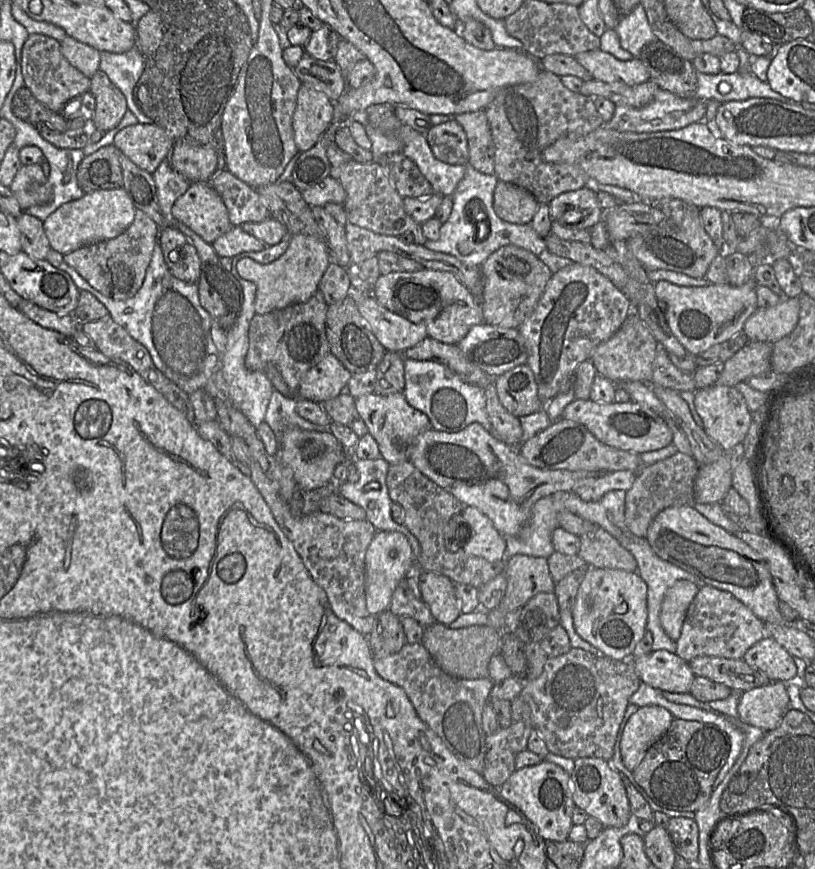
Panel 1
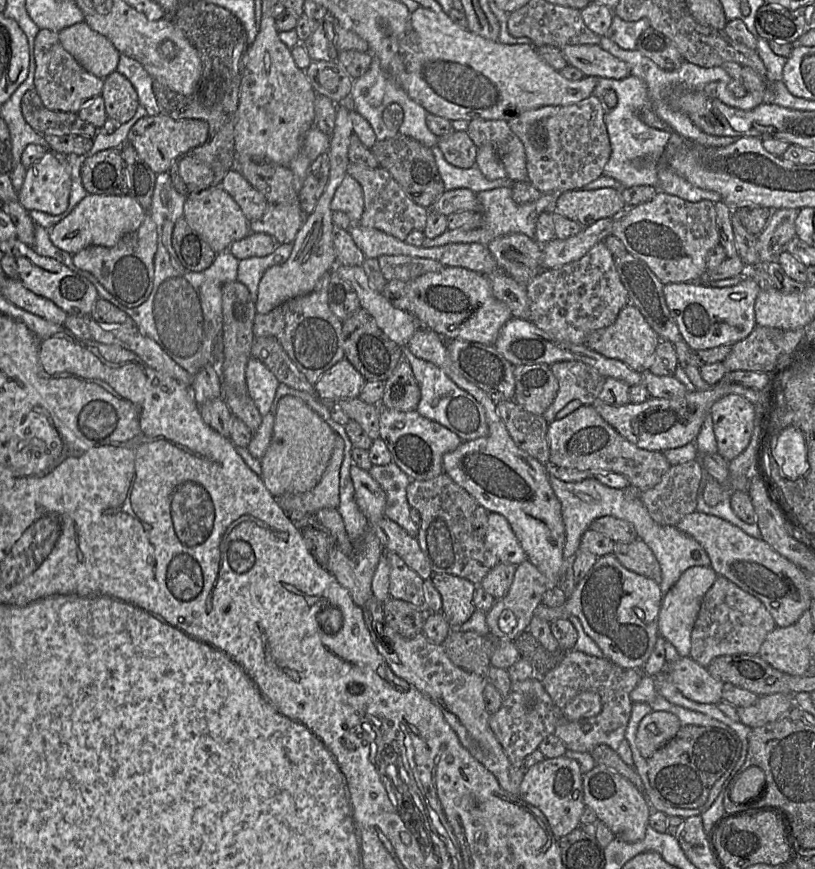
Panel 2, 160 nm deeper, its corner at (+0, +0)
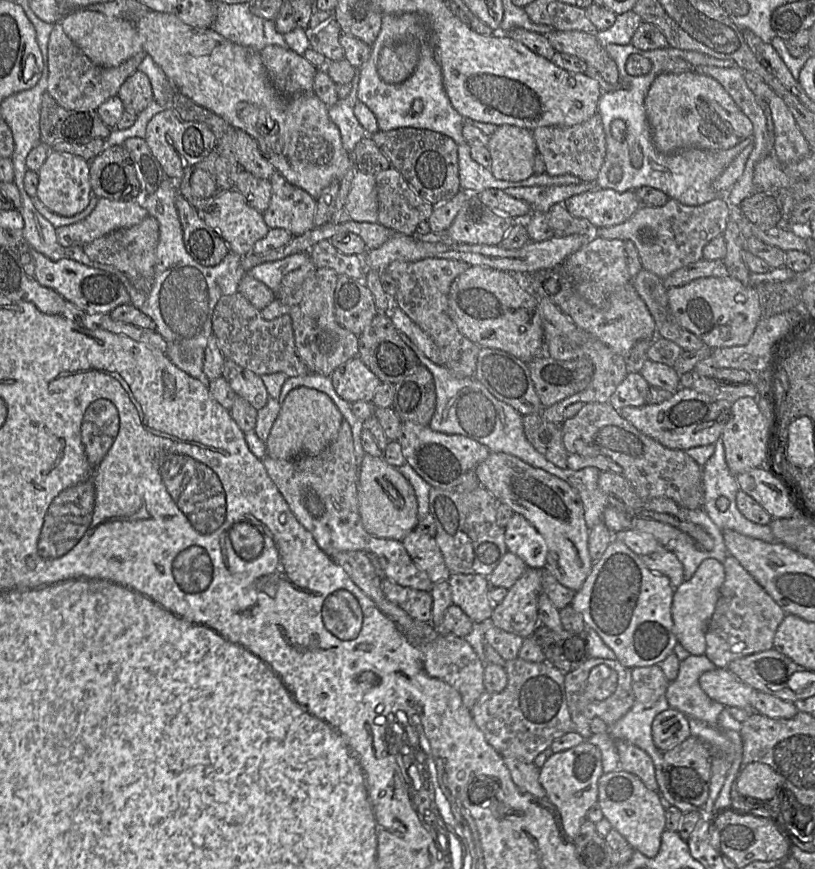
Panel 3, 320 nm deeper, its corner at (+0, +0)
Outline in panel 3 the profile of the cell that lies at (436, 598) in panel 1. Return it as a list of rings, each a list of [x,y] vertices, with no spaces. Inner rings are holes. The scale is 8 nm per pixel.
[[[453,573],[448,583],[453,605],[459,606],[474,623],[483,622],[491,617],[494,607],[488,599],[491,585],[487,576]]]

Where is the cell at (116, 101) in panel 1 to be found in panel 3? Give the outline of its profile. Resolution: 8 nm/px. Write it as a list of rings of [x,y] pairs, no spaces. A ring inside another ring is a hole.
[[[137,70],[121,85],[117,97],[121,99],[124,111],[138,115],[154,100],[148,76]]]

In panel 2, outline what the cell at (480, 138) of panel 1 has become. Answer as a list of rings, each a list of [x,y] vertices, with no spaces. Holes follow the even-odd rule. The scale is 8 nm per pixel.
[[[472,119],[469,121],[467,133],[478,148],[487,143],[494,146],[507,178],[514,182],[528,181],[524,145],[507,121]]]

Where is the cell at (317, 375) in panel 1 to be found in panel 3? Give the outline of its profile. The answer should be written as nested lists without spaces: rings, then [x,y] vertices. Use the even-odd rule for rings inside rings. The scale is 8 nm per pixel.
[[[359,357],[337,367],[330,378],[336,393],[350,403],[371,402],[376,389],[382,384]]]

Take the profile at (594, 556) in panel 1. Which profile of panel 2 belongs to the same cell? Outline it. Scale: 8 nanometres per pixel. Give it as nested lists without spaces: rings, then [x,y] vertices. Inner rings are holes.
[[[640,539],[623,543],[617,542],[613,555],[628,570],[655,580],[661,581],[661,568],[652,550]]]

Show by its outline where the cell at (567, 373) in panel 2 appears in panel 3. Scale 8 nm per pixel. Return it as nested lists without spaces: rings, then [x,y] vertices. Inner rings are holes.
[[[538,297],[538,308],[544,329],[545,353],[556,360],[587,359],[594,366],[594,373],[590,384],[583,391],[569,396],[552,406],[544,408],[542,416],[551,423],[561,424],[564,421],[563,413],[571,404],[606,403],[619,384],[629,373],[626,358],[615,353],[610,347],[580,329],[556,304],[548,297]]]

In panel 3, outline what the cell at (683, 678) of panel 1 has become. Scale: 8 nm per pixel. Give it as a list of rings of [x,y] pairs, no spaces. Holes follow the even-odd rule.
[[[725,668],[704,672],[699,678],[699,685],[707,696],[725,707],[750,709],[752,694],[760,692]]]

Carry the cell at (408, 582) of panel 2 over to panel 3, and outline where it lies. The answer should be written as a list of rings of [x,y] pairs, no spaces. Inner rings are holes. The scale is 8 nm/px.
[[[342,420],[336,439],[318,455],[300,456],[289,460],[273,459],[265,455],[261,461],[299,523],[313,535],[319,548],[328,556],[336,552],[362,551],[378,559],[383,578],[388,578],[403,587],[426,592],[432,590],[434,583],[424,571],[415,565],[401,541],[375,537],[363,527],[358,505],[358,461],[352,430],[346,420]]]

